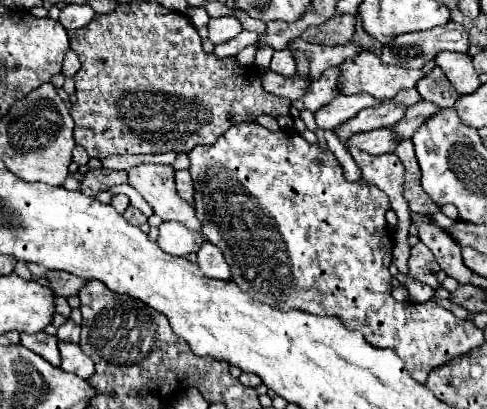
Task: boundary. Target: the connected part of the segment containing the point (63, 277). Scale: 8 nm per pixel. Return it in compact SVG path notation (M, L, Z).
M49 272L47 274L47 280L51 284L51 290L59 296L77 296L79 294L79 288L83 288L87 284L87 280L79 278L79 276L73 276L69 272Z

